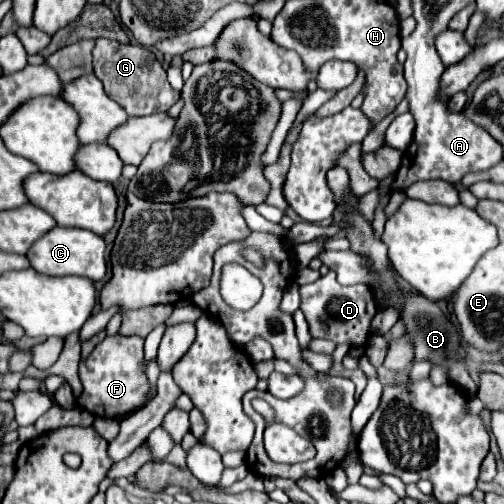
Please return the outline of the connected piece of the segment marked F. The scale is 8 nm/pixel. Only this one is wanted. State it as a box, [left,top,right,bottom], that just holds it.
[78,336,150,418]

